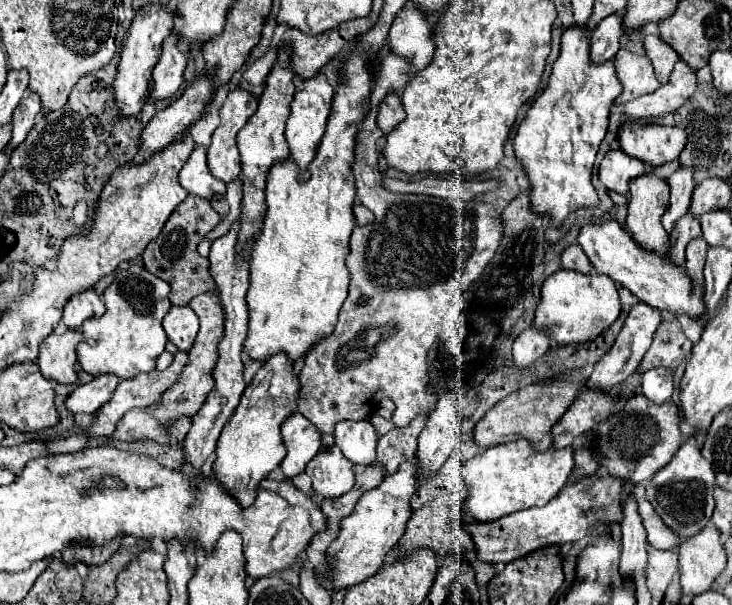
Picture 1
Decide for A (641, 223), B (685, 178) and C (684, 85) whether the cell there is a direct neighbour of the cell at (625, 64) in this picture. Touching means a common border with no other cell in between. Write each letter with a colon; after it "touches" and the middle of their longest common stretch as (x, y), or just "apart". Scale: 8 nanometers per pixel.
A: apart
B: apart
C: touches (642, 94)

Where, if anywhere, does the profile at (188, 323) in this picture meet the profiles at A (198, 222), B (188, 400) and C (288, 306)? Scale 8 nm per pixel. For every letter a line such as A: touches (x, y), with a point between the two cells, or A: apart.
A: touches (180, 305)
B: touches (198, 326)
C: apart

